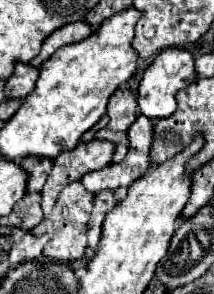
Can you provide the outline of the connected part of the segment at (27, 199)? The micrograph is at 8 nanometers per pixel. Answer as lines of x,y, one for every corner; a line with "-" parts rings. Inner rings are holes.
26,193
22,197
20,203
16,203
16,213
22,211
22,219
20,219
20,225
24,231
30,231
32,227
36,227
40,221
42,221
42,207
40,207
40,201
42,201
42,195
40,193

